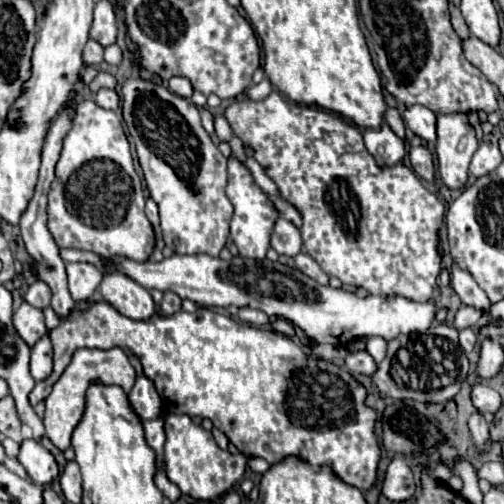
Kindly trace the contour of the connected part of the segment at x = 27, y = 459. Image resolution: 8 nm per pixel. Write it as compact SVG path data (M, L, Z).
M28 439L20 445L18 461L26 469L28 477L32 481L38 481L38 483L48 485L54 479L58 479L58 475L60 475L54 455L48 449L44 449L42 443L38 443L34 439Z

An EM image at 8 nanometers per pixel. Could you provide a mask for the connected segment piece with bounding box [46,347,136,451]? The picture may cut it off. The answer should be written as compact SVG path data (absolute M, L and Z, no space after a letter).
M114 347L108 351L102 349L78 349L68 367L64 369L64 373L60 375L60 379L54 383L52 393L46 399L46 435L48 439L60 449L68 449L70 447L70 437L72 431L76 429L76 425L80 423L84 409L86 409L86 389L92 383L100 383L100 385L118 385L122 387L126 393L134 387L136 381L136 373L134 367L128 361L128 355Z

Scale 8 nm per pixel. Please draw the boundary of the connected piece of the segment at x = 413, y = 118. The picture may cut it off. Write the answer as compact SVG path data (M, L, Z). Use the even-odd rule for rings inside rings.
M408 107L404 111L406 125L424 141L434 143L436 141L436 113L432 113L428 107Z

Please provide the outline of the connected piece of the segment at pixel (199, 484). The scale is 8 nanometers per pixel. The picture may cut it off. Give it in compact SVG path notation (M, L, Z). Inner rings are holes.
M168 413L164 415L164 431L166 431L166 445L164 445L164 463L166 475L172 483L180 487L182 493L190 495L198 501L216 501L222 493L226 493L238 479L242 479L248 459L238 453L232 455L230 451L222 451L212 433L204 431L200 425L194 425L188 415Z

